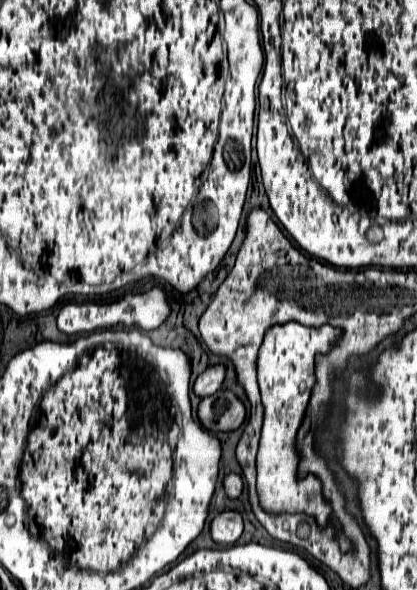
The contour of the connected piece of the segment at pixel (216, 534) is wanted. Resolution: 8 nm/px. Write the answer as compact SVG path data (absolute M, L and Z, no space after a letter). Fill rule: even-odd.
M239 511L219 513L211 523L211 537L215 543L233 545L243 533L243 517Z

